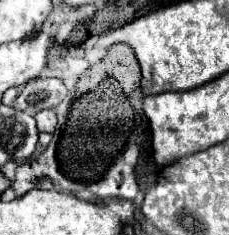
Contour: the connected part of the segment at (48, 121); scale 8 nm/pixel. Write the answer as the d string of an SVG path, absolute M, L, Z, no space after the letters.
M41 110L35 114L35 120L37 120L37 128L41 132L53 132L55 130L55 124L57 124L57 118L55 118L55 112L53 110Z

